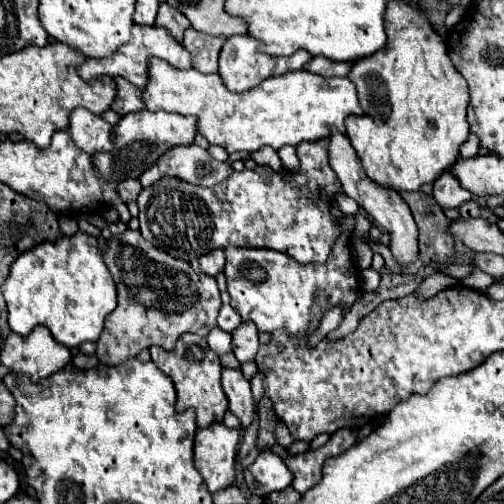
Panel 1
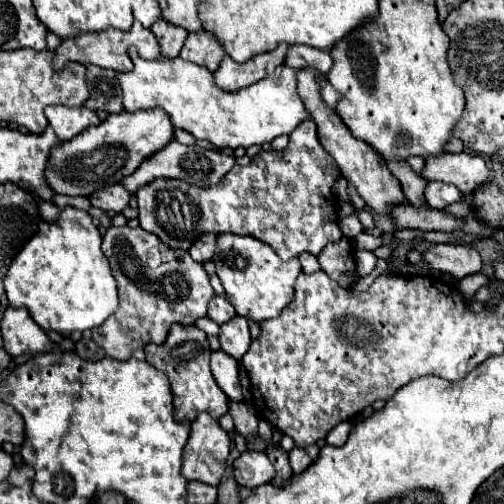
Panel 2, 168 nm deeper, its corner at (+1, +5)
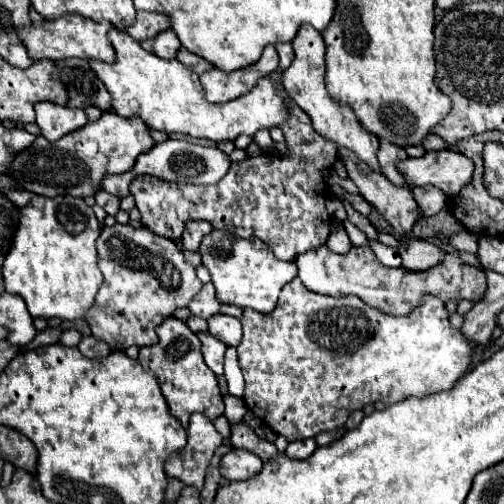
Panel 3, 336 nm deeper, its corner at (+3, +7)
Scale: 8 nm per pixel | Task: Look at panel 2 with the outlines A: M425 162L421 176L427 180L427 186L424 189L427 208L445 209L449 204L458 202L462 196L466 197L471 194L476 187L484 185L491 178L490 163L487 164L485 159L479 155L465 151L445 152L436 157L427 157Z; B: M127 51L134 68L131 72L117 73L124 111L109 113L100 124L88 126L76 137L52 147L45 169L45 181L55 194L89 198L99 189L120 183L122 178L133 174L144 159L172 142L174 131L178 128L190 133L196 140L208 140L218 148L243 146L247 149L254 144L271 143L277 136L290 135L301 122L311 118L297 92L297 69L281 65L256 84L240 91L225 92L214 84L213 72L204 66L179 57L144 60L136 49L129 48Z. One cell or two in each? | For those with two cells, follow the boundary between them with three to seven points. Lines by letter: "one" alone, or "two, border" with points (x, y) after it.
A: two, border (427, 181), (444, 181), (454, 185), (463, 195)
B: two, border (124, 111), (131, 112), (139, 109), (160, 108), (169, 117), (169, 121), (174, 129)

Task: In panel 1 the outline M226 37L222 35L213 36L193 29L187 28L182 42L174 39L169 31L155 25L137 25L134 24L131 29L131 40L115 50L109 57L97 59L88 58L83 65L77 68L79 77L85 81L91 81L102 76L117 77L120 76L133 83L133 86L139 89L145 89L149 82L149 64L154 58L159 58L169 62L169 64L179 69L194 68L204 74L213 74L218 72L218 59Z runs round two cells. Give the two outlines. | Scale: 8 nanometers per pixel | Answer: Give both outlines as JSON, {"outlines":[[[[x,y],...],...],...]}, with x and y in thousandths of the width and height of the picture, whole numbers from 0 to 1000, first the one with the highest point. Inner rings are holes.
{"outlines":[[[[266,48],[260,58],[260,79],[244,91],[228,99],[216,113],[192,117],[175,115],[165,129],[153,135],[157,153],[169,161],[181,161],[202,151],[232,153],[238,151],[252,161],[264,165],[264,171],[276,177],[288,177],[296,163],[296,127],[306,115],[315,115],[335,123],[335,127],[355,137],[383,135],[381,107],[367,93],[363,83],[353,83],[345,77],[335,62],[308,50],[272,50]]],[[[377,52],[367,60],[361,77],[367,93],[379,101],[383,135],[405,147],[433,143],[433,117],[446,81],[446,71],[413,69]]]]}

